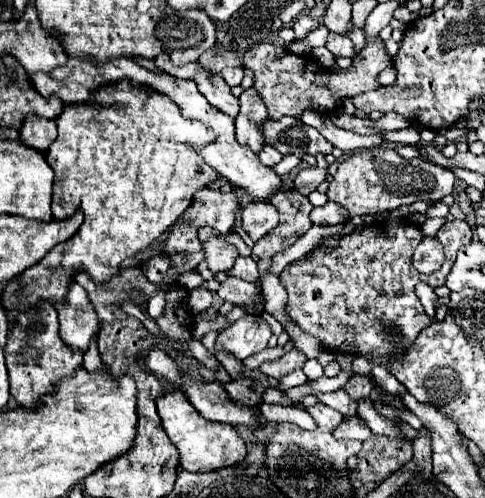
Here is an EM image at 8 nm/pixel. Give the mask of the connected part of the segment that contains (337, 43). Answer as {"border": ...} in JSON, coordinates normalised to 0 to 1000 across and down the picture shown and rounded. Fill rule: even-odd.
{"border":[[[680,66],[672,94],[693,110],[693,114],[726,114],[730,110],[730,86],[718,70],[701,66]]]}

